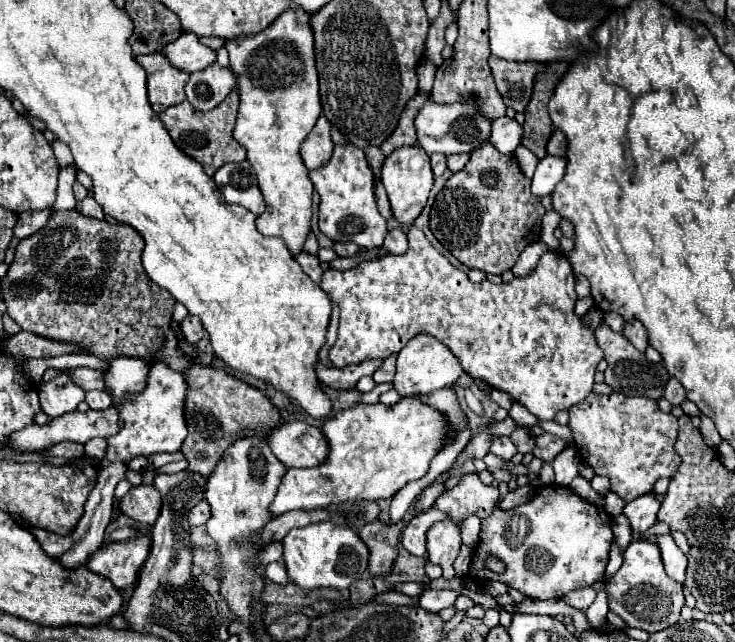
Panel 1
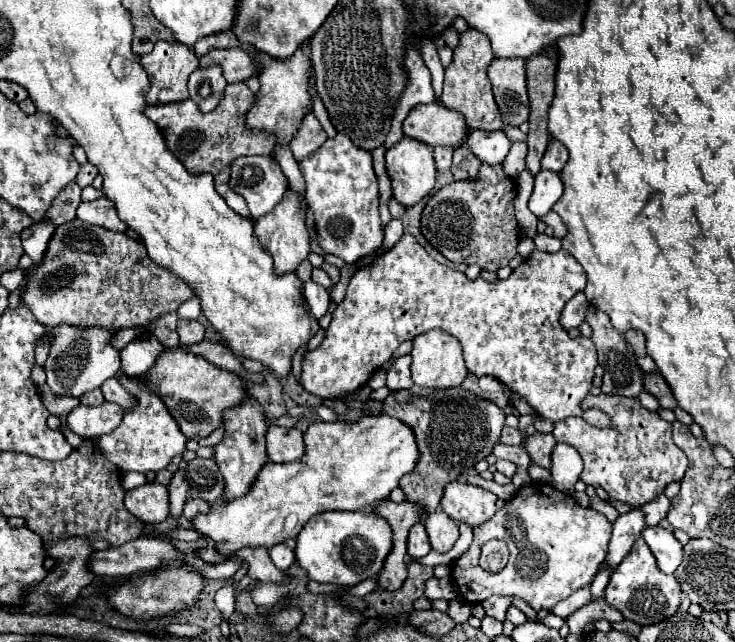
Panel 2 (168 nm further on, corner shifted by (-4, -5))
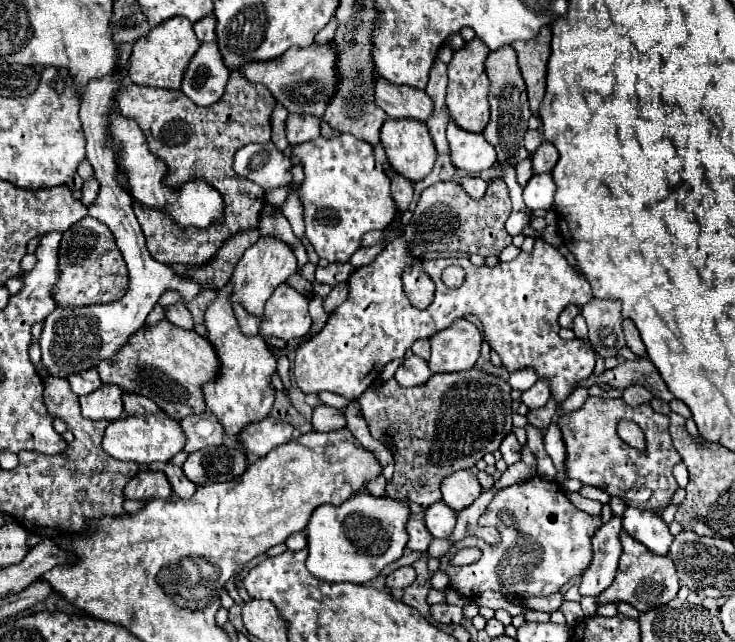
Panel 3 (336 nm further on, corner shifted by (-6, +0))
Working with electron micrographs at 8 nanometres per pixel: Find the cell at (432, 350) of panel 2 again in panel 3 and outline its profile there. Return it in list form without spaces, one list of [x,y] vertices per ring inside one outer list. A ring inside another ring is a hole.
[[[460,318],[450,328],[434,334],[430,338],[432,356],[428,366],[434,374],[438,372],[462,372],[470,370],[478,356],[482,344],[482,332],[468,320]]]

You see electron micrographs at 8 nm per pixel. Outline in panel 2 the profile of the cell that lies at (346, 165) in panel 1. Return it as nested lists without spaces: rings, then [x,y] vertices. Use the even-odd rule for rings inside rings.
[[[346,135],[328,139],[320,151],[300,161],[306,181],[306,199],[316,217],[318,243],[346,263],[354,263],[382,247],[384,227],[378,211],[378,181],[372,169],[372,155],[356,147]]]

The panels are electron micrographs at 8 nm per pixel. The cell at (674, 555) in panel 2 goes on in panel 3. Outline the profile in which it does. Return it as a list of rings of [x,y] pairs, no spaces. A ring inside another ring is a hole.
[[[638,508],[624,510],[622,528],[654,554],[668,554],[668,548],[674,540],[668,524],[658,514]]]

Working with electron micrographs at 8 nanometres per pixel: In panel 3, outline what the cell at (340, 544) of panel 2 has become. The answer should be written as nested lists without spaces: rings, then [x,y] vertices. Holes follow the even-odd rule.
[[[358,492],[340,506],[318,506],[306,528],[310,552],[306,568],[310,570],[310,574],[324,582],[366,584],[376,578],[384,566],[402,556],[408,542],[408,518],[408,500],[372,496],[368,492]]]

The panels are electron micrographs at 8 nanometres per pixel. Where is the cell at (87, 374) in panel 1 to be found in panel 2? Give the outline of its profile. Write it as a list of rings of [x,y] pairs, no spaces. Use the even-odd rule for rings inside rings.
[[[116,377],[106,379],[106,381],[100,385],[100,389],[102,389],[102,395],[104,395],[106,401],[120,405],[124,411],[126,411],[126,409],[132,409],[132,407],[136,405],[134,397],[128,395],[128,393],[124,391],[124,387],[120,387],[120,383],[118,383]]]

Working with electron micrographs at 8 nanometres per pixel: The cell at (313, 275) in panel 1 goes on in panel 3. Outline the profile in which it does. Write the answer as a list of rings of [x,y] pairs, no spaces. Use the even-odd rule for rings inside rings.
[[[320,296],[310,298],[310,316],[312,316],[312,328],[306,334],[306,338],[316,336],[326,326],[326,322],[328,322],[328,312],[322,308],[322,298]]]

